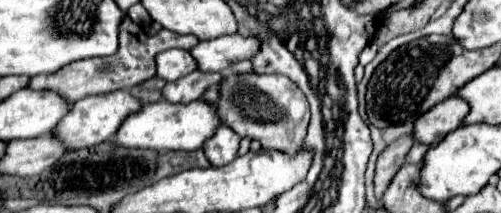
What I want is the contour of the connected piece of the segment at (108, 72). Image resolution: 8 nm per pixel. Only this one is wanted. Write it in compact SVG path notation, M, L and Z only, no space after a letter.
M128 16L120 24L120 44L116 54L102 56L102 58L86 58L76 60L74 64L68 64L66 68L60 68L54 72L54 76L34 76L30 78L28 88L30 90L52 90L58 96L62 96L66 102L76 102L92 94L106 94L114 90L130 90L132 86L152 78L154 72L154 56L168 48L192 48L198 42L192 34L174 34L166 28L162 28L156 36L146 36L140 26L136 26Z

